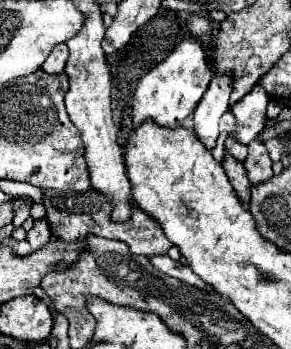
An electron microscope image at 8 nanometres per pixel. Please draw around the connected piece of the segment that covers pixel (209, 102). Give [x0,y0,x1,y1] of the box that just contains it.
[194,74,232,150]

